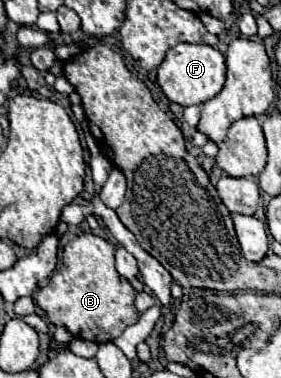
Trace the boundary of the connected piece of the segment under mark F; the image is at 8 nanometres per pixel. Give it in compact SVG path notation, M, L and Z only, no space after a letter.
M181 42L173 46L167 52L165 60L159 64L157 82L171 102L177 102L181 106L203 104L205 100L217 96L225 84L225 58L217 48L209 44Z

